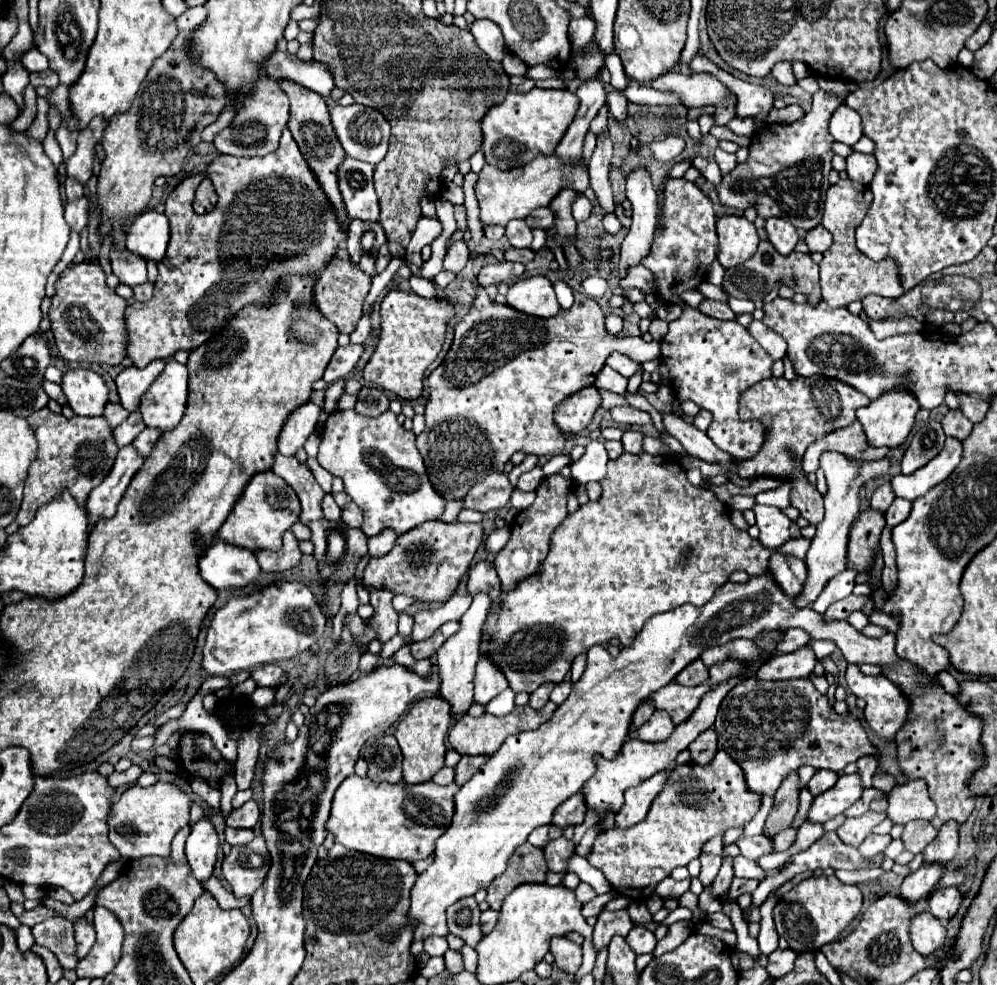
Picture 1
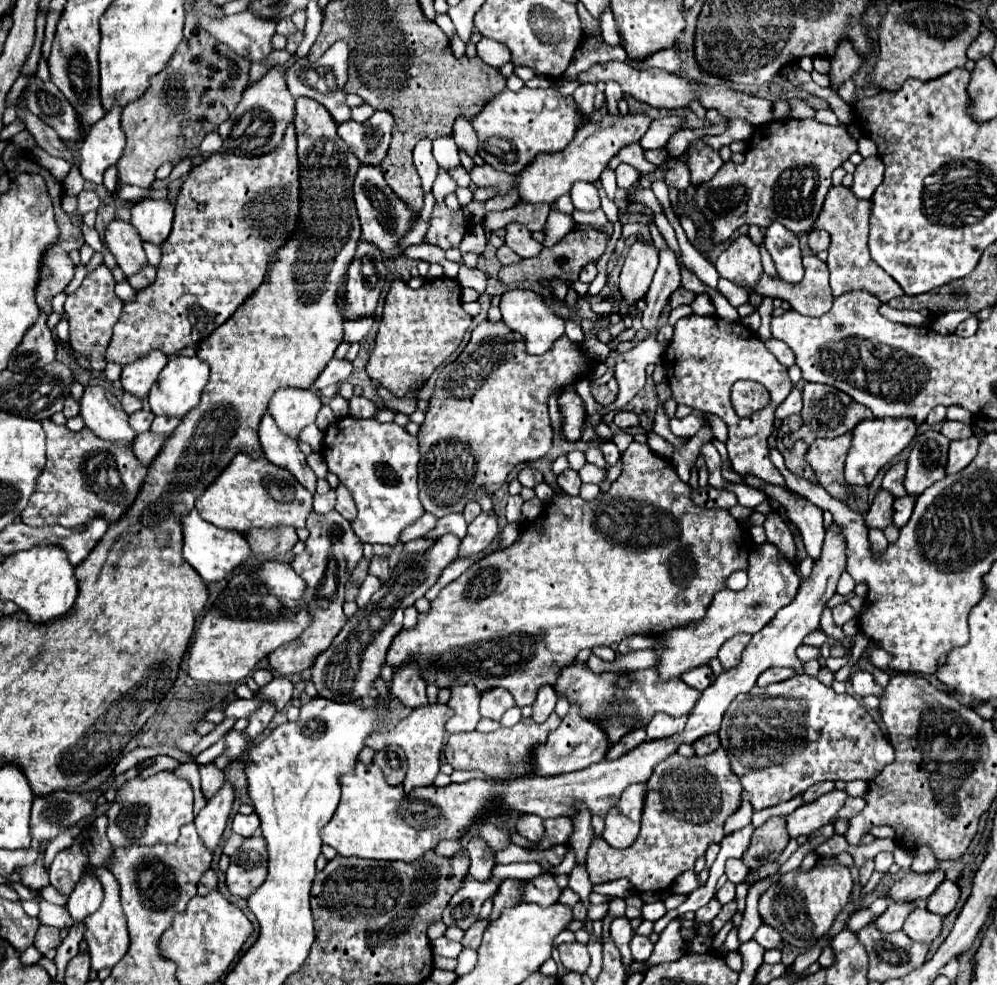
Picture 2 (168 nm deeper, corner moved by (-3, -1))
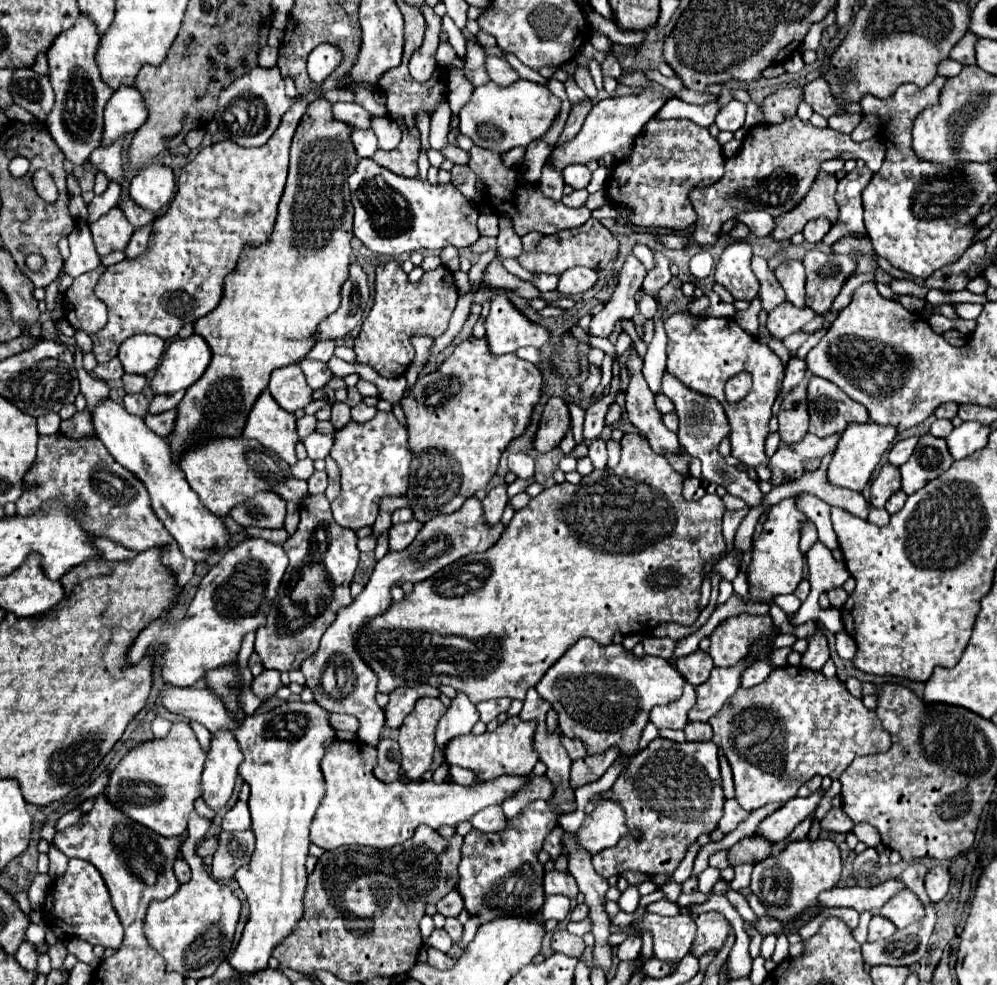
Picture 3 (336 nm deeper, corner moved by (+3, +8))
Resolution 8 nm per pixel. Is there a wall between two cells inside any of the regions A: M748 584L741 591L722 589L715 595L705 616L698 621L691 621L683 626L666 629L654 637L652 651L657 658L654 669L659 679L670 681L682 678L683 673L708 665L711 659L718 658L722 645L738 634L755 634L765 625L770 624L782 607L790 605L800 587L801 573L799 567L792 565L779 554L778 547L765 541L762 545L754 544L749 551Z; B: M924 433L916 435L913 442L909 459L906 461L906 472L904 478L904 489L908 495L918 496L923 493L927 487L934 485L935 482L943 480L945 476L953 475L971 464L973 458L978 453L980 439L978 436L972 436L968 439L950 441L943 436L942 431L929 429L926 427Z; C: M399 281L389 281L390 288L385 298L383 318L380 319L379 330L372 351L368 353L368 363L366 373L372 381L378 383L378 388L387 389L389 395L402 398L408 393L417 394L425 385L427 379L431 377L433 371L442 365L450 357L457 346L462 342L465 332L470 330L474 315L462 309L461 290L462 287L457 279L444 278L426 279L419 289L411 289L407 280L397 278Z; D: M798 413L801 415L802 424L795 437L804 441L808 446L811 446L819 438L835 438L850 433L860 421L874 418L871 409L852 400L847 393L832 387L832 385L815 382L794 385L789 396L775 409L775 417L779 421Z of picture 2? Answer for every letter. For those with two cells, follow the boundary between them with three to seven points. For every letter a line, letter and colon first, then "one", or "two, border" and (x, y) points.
A: one
B: two, border (950, 441), (945, 464), (946, 475)
C: one
D: two, border (801, 385), (801, 409), (799, 413)

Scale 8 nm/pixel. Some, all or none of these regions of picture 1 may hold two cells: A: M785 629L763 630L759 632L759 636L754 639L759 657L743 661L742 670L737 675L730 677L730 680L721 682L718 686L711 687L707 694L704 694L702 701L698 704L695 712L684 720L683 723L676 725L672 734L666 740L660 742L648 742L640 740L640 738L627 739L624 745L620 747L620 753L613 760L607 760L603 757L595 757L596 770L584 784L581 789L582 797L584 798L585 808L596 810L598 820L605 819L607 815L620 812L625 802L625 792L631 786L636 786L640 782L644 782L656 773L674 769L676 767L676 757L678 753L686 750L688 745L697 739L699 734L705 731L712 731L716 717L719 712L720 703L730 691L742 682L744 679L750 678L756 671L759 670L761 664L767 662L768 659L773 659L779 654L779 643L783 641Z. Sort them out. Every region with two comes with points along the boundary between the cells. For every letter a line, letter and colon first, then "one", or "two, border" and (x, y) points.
A: one

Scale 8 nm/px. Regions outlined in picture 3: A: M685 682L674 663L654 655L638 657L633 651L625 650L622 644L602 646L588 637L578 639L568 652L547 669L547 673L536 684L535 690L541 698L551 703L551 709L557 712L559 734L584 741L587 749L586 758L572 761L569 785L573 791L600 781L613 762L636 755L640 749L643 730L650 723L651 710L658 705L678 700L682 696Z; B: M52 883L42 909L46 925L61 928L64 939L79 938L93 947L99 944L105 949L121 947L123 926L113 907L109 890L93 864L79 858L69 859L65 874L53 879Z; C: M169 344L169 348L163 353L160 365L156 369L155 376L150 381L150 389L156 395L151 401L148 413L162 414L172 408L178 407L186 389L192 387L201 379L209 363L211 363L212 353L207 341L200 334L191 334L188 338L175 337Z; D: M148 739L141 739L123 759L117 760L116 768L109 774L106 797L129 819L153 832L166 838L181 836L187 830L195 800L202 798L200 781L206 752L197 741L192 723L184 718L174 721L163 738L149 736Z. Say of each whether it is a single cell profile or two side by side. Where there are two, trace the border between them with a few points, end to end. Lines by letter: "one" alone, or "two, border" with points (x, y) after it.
A: two, border (588, 756), (601, 753), (614, 746), (618, 750), (617, 757), (619, 759)
B: one
C: two, border (184, 391), (178, 390), (156, 395)
D: one

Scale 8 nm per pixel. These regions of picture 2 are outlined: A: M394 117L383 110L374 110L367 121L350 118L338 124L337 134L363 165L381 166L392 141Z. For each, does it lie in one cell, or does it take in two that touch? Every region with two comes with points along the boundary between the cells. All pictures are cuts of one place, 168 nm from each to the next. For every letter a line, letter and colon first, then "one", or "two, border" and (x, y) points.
A: one

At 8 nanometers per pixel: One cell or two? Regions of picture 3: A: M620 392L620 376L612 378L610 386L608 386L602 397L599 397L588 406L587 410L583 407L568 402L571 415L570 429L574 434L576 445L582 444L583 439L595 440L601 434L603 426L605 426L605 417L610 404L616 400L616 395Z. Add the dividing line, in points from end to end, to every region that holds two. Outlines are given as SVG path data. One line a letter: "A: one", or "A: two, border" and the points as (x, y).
A: two, border (586, 410), (583, 416), (584, 437)

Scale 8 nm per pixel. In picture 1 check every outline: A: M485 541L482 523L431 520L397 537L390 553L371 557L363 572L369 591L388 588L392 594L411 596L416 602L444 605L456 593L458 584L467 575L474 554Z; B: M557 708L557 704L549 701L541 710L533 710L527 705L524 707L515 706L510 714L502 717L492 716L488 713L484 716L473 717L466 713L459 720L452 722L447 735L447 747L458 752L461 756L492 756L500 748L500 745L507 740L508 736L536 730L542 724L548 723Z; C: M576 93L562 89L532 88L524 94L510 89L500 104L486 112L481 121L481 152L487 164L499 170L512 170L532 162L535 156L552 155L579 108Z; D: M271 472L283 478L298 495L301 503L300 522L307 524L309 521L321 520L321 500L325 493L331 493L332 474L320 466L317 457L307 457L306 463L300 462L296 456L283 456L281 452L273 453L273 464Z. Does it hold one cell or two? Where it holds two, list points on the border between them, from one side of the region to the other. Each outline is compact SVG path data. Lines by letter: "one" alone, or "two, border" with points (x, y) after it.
A: one
B: one
C: one
D: two, border (305, 463), (315, 481), (325, 492)

